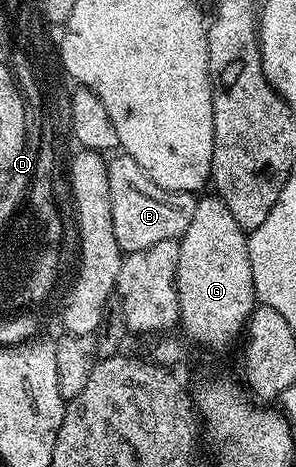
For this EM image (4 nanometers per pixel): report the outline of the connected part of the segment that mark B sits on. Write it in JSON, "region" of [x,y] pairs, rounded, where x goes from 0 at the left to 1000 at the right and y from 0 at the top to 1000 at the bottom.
{"region":[[[395,330],[378,340],[361,349],[375,484],[389,493],[389,518],[402,518],[412,542],[497,535],[497,527],[524,527],[524,518],[608,516],[632,484],[645,484],[669,422],[618,407],[551,407],[551,398],[510,390],[483,362],[463,358],[456,338]]]}

